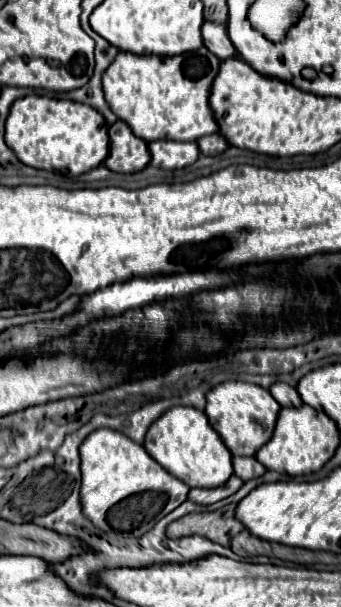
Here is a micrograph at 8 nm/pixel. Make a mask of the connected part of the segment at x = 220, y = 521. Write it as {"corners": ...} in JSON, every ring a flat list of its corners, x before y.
{"corners":[[228,504,226,512,194,512,178,518,168,526,168,538,184,538,192,534,200,534,212,542,220,542,228,546,232,536,244,530,242,522,234,516,236,504]]}

